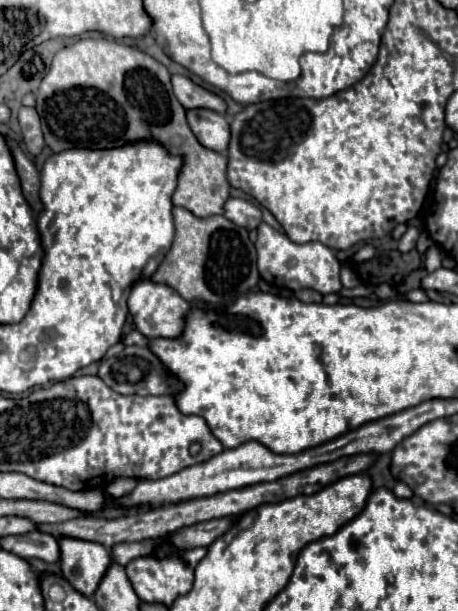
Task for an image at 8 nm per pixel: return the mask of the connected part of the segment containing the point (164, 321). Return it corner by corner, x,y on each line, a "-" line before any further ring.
139,280
133,284
129,294
129,312
139,328
139,332
147,338
177,338
183,332
183,316
189,308
189,302
183,300
173,288
167,284
157,284
153,280

